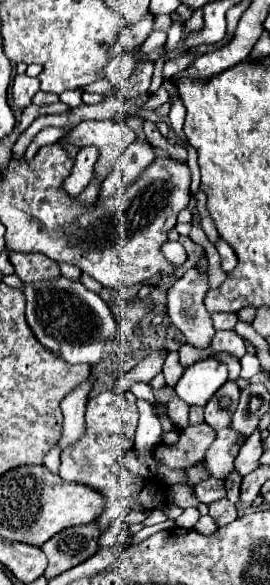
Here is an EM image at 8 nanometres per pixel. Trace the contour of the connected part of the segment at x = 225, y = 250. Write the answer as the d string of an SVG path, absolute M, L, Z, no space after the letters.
M218 238L218 242L214 244L216 246L216 250L218 250L218 254L220 254L220 268L228 274L228 272L232 272L234 270L234 266L238 264L238 258L236 258L236 254L234 254L234 250L222 240L222 238Z

